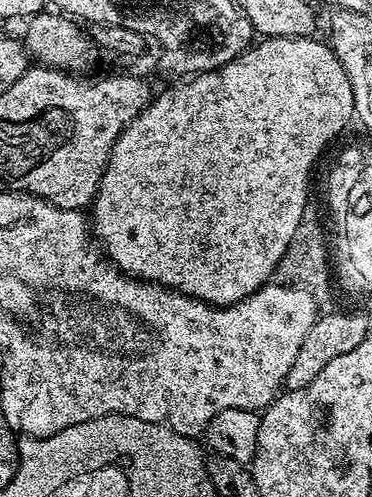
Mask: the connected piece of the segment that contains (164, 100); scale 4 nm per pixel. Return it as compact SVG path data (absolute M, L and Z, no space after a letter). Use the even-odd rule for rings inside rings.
M263 37L261 40L255 41L249 50L245 50L239 58L224 64L218 70L212 72L204 72L187 77L179 86L170 86L167 90L162 90L153 95L150 103L136 115L120 132L120 136L116 140L116 144L112 148L110 158L106 161L106 167L102 173L102 179L98 185L98 195L92 203L92 211L94 210L94 218L92 214L92 233L100 243L105 255L110 259L113 265L128 278L137 278L140 282L154 282L157 286L165 286L167 290L177 290L180 294L187 294L190 298L198 298L201 302L208 303L209 306L231 306L240 300L244 300L248 296L252 296L271 281L270 278L276 274L280 260L284 256L284 252L288 252L288 244L292 244L292 236L296 236L296 228L300 228L300 220L307 217L306 210L306 193L310 190L310 169L314 166L314 161L322 154L322 149L349 124L350 118L355 117L354 113L354 97L352 96L352 84L348 84L348 76L344 72L344 68L340 64L340 60L330 49L325 41L317 42L317 37L308 38L268 38Z

